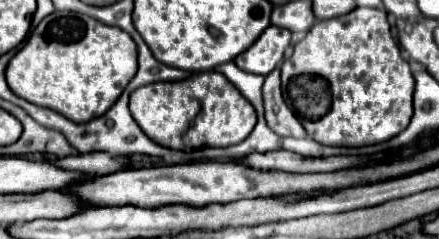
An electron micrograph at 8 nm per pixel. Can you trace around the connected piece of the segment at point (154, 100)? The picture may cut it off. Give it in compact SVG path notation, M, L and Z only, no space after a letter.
M198 72L180 82L154 82L142 88L136 88L130 94L130 114L142 132L160 146L190 152L196 148L212 146L212 148L226 148L232 144L240 144L252 132L256 124L256 112L252 104L218 72Z

